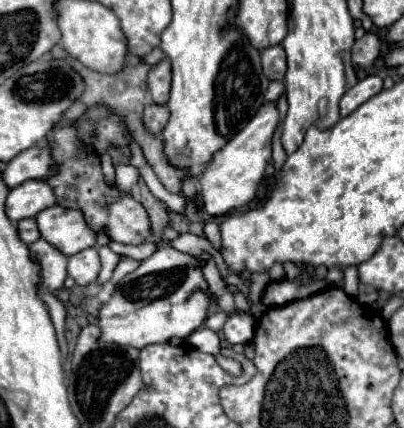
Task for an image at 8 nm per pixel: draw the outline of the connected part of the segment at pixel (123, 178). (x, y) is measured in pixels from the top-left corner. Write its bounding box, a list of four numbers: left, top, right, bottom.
[115,164,139,192]

